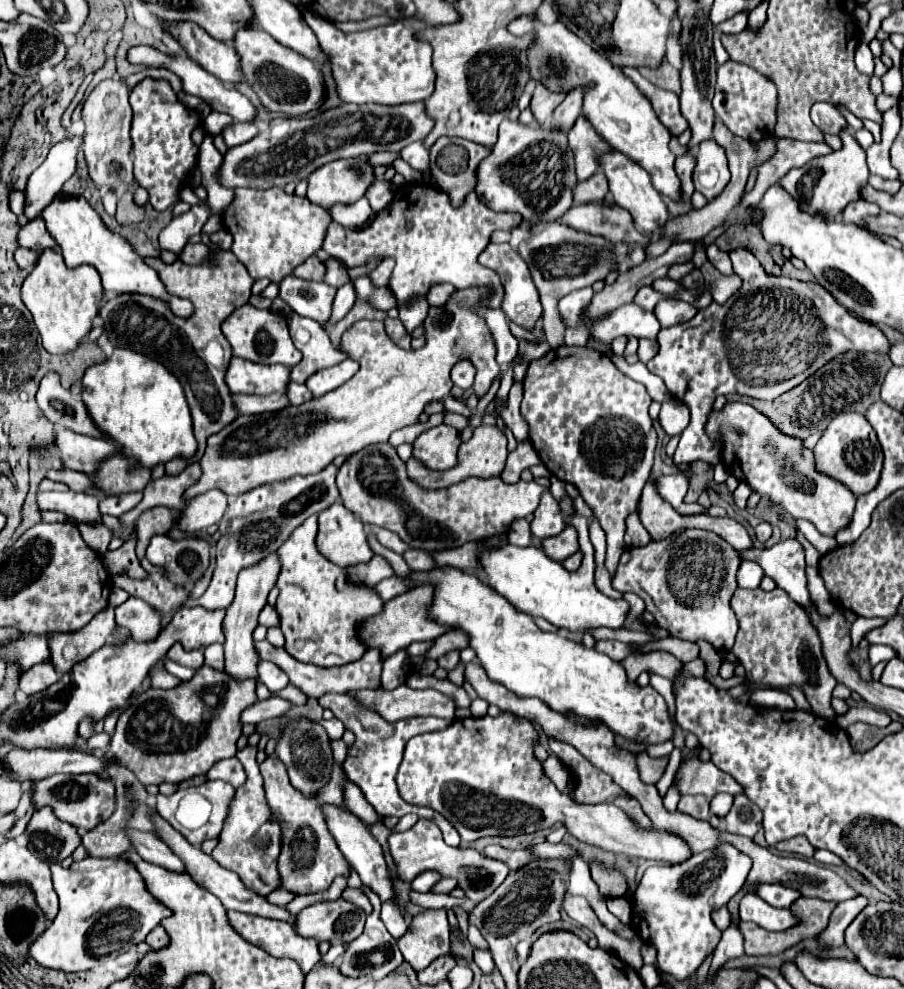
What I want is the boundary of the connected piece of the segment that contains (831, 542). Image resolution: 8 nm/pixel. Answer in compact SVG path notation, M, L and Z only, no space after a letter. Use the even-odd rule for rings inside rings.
M796 521L796 527L798 527L798 531L800 533L804 533L804 537L824 555L824 553L830 553L834 547L838 547L838 543L836 543L836 539L834 537L824 537L824 535L820 535L816 529L814 529L814 525L810 525L808 521Z

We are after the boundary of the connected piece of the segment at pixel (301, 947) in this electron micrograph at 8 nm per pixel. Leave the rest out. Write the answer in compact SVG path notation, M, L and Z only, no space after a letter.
M228 911L228 919L232 923L232 927L252 945L258 945L262 949L266 949L266 953L270 953L272 957L288 957L298 961L298 965L304 969L304 973L312 971L316 965L322 963L322 953L318 949L318 941L314 941L312 937L302 937L298 935L298 931L294 929L294 925L284 923L284 921L274 921L274 919L264 919L264 917L256 917L256 915L248 915L248 913L240 913L240 911Z

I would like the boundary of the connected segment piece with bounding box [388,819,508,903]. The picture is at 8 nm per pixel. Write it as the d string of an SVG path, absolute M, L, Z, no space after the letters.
M418 819L418 823L404 831L404 833L392 833L390 839L390 851L392 857L398 865L398 877L402 881L412 881L418 873L434 869L442 877L456 877L460 883L460 889L464 889L466 897L480 903L486 899L490 893L496 891L496 887L506 879L508 867L502 861L494 861L484 857L482 853L474 849L464 849L464 847L450 847L442 839L442 831L428 819Z

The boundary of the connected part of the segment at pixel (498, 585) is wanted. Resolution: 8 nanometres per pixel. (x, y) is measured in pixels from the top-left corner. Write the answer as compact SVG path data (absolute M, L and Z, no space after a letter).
M572 499L560 501L566 525L578 529L580 551L584 553L584 561L576 571L566 571L562 563L550 559L534 547L514 547L502 545L494 551L486 551L480 555L484 565L484 573L488 575L488 585L504 595L518 611L524 611L532 617L544 617L558 629L566 629L572 633L586 633L588 629L610 627L624 629L630 605L624 599L610 599L600 593L594 585L594 549L588 539L588 519L576 517L572 509Z

